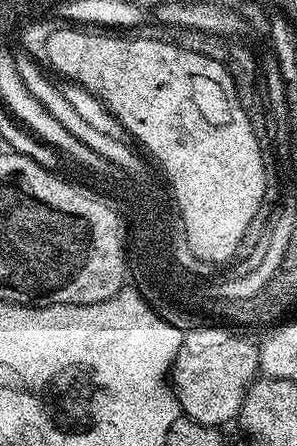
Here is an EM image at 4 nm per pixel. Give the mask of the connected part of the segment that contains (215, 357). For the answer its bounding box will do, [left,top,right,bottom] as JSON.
[171,324,259,427]

